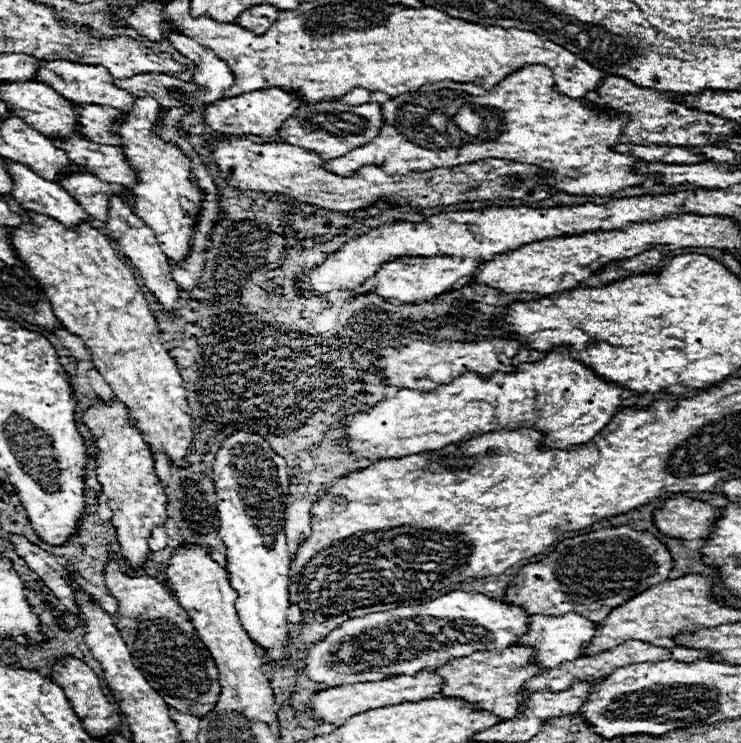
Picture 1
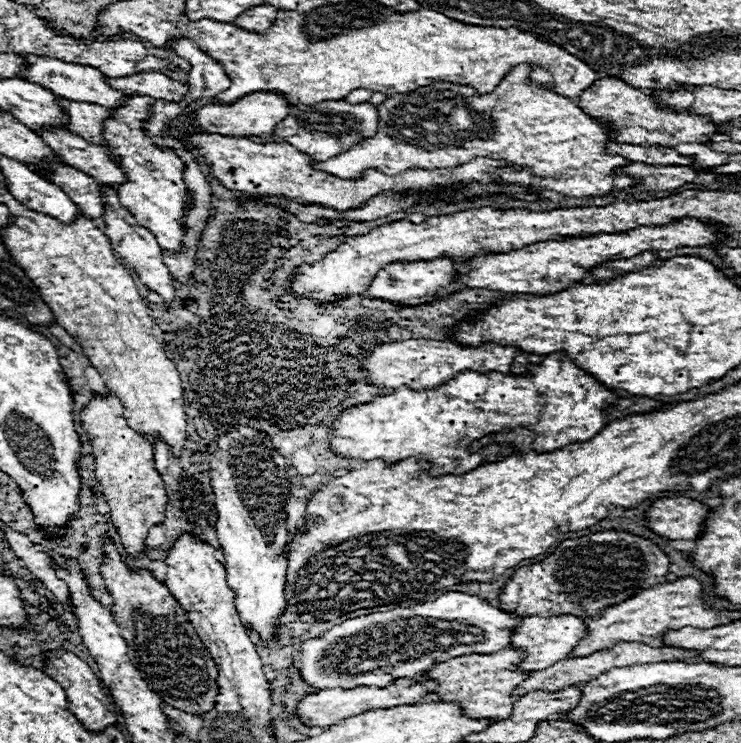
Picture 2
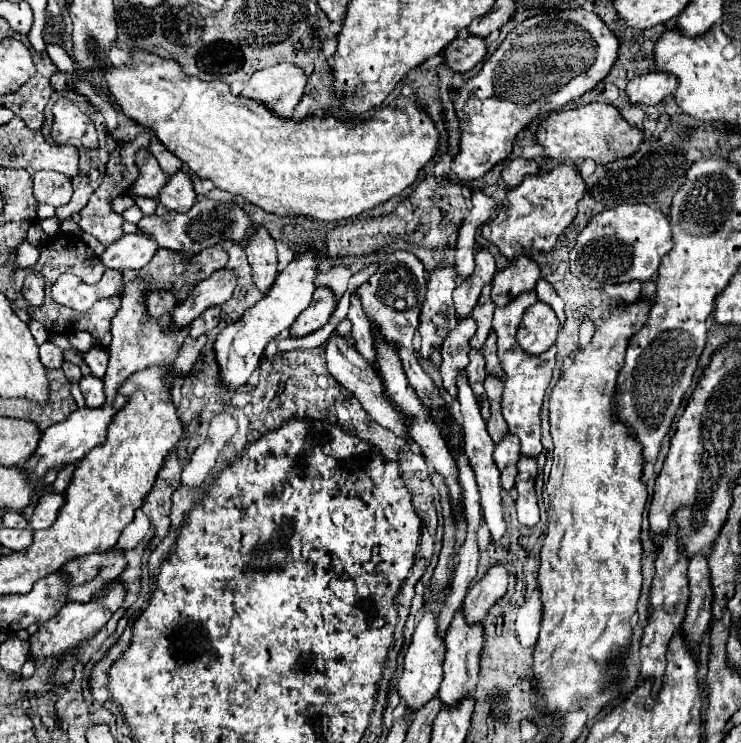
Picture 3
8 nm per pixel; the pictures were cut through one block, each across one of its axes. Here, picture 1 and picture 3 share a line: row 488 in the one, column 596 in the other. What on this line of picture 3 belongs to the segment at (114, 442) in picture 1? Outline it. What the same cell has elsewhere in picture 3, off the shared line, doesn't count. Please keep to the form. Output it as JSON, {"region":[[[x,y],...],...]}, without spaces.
{"region":[[[592,102],[574,110],[552,112],[536,128],[536,142],[544,148],[544,158],[552,158],[556,162],[590,158],[596,164],[610,164],[618,158],[632,156],[642,144],[642,140],[642,130],[630,126],[620,116],[618,108],[604,102]]]}

